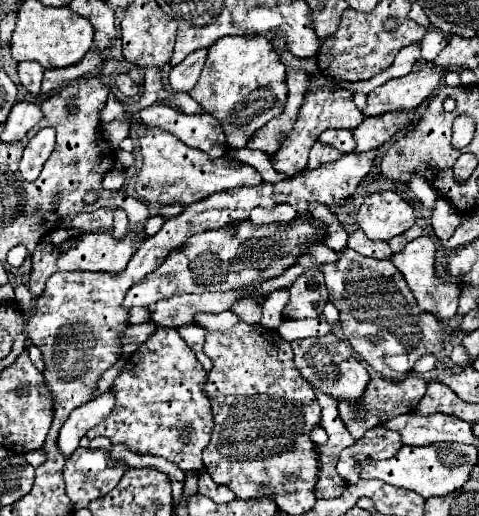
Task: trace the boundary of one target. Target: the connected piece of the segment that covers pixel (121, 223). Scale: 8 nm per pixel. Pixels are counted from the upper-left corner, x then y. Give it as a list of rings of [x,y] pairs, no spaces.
[[[116,208],[114,210],[114,234],[116,236],[120,236],[124,230],[128,230],[128,226],[130,226],[130,220],[126,218],[126,212],[122,210],[122,208]]]

